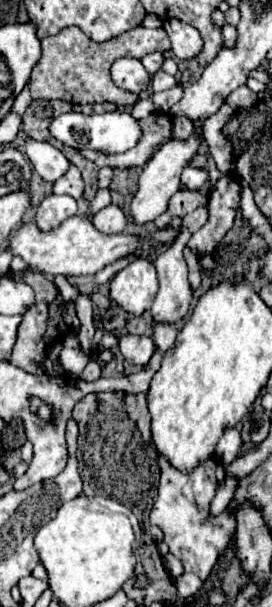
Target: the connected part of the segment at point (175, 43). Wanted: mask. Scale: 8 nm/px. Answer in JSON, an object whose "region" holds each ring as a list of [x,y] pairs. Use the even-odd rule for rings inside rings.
{"region":[[[164,20],[162,28],[168,32],[168,38],[172,42],[172,52],[180,60],[190,60],[200,54],[204,42],[194,26],[184,24],[180,20]]]}

